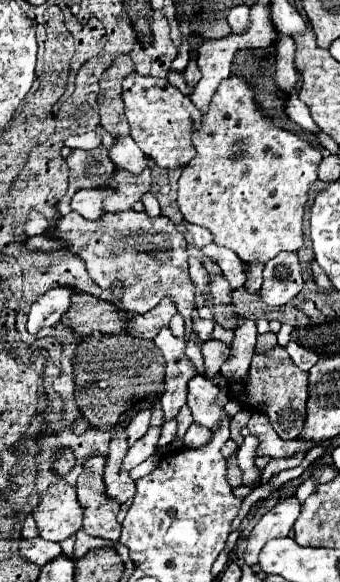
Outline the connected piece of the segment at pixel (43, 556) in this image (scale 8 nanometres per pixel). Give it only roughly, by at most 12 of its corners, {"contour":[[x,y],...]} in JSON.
{"contour":[[43,538],[19,542],[25,562],[45,566],[61,546]]}

